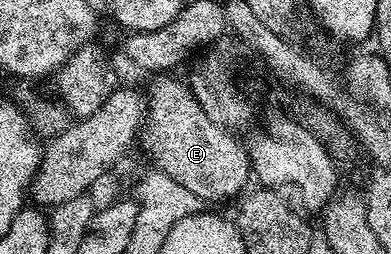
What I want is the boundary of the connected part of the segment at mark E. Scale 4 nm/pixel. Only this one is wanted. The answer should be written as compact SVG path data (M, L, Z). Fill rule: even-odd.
M169 77L154 78L157 80L153 88L147 91L147 118L143 124L145 147L157 162L156 170L174 178L206 204L236 200L246 190L245 182L251 179L246 144L203 113L203 105L193 96L188 82L165 78Z

